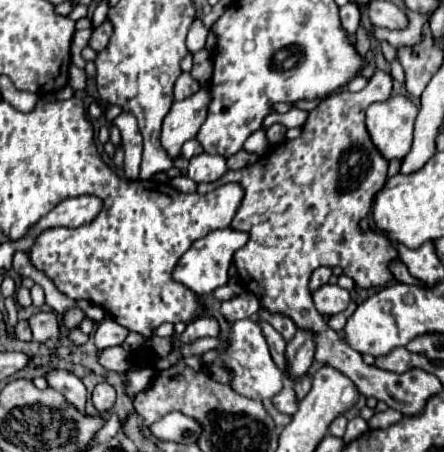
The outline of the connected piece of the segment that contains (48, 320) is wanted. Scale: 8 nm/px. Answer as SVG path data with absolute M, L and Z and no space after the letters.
M38 312L32 314L28 320L32 334L34 334L34 342L44 344L50 338L58 338L60 336L60 322L56 318L54 312Z

